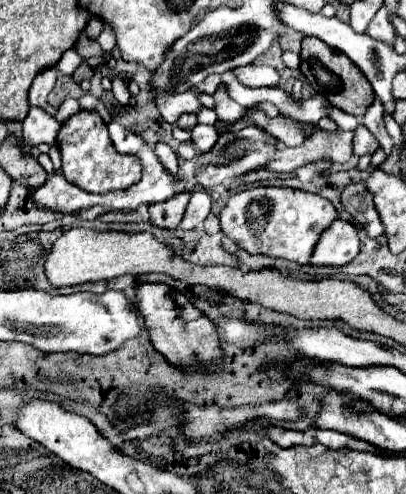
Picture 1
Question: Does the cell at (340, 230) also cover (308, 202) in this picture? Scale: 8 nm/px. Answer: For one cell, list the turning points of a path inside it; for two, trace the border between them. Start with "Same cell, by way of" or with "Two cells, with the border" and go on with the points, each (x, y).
Two cells, with the border (309, 264), (311, 255), (315, 250), (315, 245), (321, 238), (323, 231), (328, 229), (331, 223), (339, 218)

